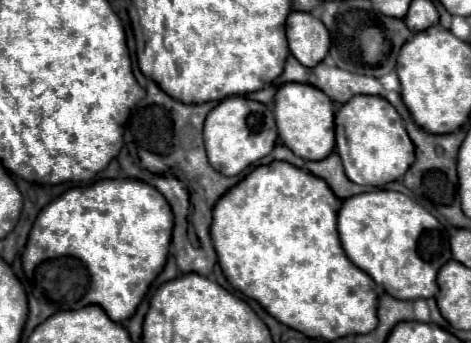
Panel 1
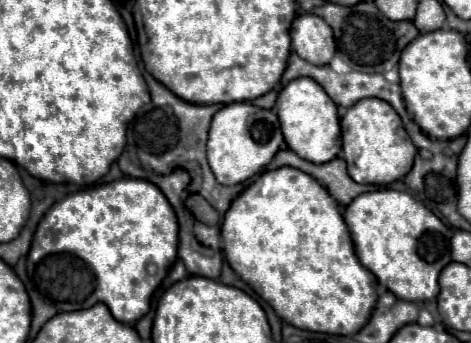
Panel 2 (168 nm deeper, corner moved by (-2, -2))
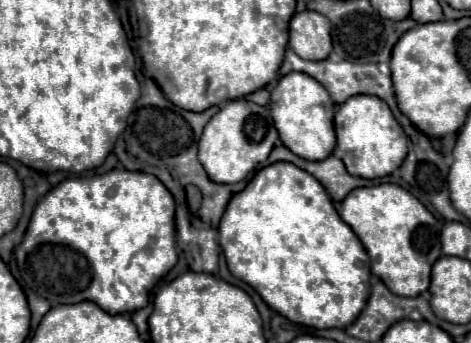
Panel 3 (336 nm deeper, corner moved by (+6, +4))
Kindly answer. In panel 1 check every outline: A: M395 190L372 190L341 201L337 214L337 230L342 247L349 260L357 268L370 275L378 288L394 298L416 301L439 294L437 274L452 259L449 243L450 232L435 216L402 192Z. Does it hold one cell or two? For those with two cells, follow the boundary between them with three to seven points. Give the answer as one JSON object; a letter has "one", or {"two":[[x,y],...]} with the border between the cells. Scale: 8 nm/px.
{"A":"one"}

